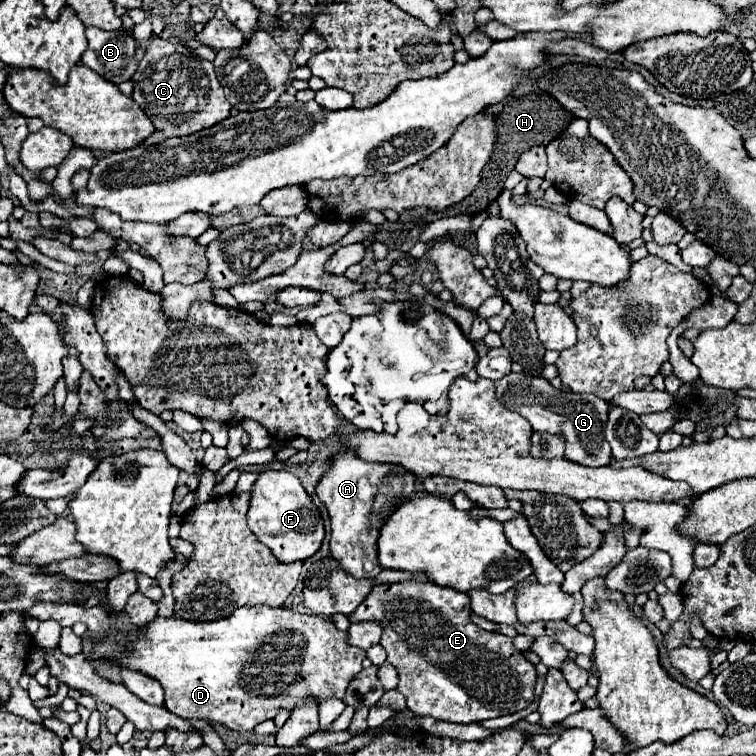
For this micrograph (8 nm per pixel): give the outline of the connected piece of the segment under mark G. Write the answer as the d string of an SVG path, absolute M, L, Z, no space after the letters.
M510 373L496 381L496 399L504 403L510 411L520 413L530 421L534 431L562 433L566 437L566 459L588 465L602 467L610 461L610 445L606 441L604 429L608 421L610 405L596 395L578 395L572 391L554 389L546 379L530 377L524 373Z

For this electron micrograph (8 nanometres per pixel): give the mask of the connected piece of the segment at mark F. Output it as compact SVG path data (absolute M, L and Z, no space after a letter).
M266 469L260 473L258 481L252 487L248 527L266 547L270 547L276 559L284 563L304 561L312 557L324 541L324 523L318 507L302 487L300 479L286 469Z

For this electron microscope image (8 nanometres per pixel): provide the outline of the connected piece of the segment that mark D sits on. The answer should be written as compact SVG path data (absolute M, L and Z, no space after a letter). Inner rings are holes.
M258 605L258 607L240 607L238 611L234 611L230 617L220 619L220 621L210 621L210 623L198 623L198 621L186 621L186 619L178 619L178 617L170 617L170 619L162 619L156 617L156 621L148 623L144 627L144 631L140 635L128 635L128 633L110 633L106 639L102 639L96 647L94 647L96 657L108 657L112 661L122 661L126 667L132 667L136 671L142 671L154 679L160 681L160 685L166 691L166 709L180 715L180 717L196 717L196 719L212 719L216 723L222 723L234 731L252 731L258 723L266 721L266 719L274 719L276 711L280 707L284 709L292 709L298 701L302 701L306 695L312 695L316 701L322 701L326 697L340 697L344 699L344 691L350 683L350 679L354 675L360 673L362 669L362 661L366 659L366 651L348 645L348 631L340 631L334 627L334 623L330 619L324 617L316 617L316 615L300 615L294 613L286 607L280 609L272 609L266 605ZM124 649L132 649L132 655L124 655Z

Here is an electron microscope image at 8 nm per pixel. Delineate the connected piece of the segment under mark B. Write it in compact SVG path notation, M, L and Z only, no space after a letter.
M86 27L88 49L82 55L82 63L112 83L132 79L136 71L134 37L120 31L100 31L98 27Z

